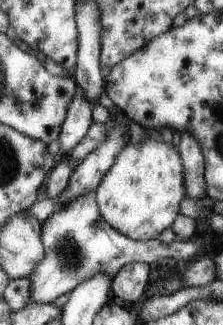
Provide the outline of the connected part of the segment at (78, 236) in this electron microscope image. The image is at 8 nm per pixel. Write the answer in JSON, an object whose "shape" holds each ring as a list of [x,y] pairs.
{"shape":[[[94,191],[87,192],[83,195],[78,195],[73,201],[69,202],[68,204],[65,204],[62,208],[59,208],[57,211],[55,210],[52,212],[43,222],[42,222],[42,231],[41,231],[41,240],[42,240],[42,246],[43,251],[45,252],[45,255],[38,261],[37,265],[34,267],[33,270],[30,271],[29,275],[26,275],[26,278],[29,280],[30,283],[30,301],[29,303],[33,304],[51,304],[55,300],[59,298],[64,298],[65,295],[67,295],[71,289],[73,289],[76,285],[79,285],[80,282],[83,280],[89,279],[90,277],[93,277],[96,273],[103,272],[110,278],[115,277],[115,274],[118,272],[118,269],[121,269],[125,264],[131,263],[131,262],[141,262],[144,264],[150,264],[152,261],[163,259],[163,258],[169,258],[169,259],[175,259],[175,261],[178,262],[190,262],[191,259],[195,259],[198,255],[201,255],[201,243],[195,243],[195,241],[187,241],[187,240],[181,240],[180,242],[177,241],[177,239],[173,240],[169,243],[163,243],[159,240],[151,240],[149,242],[140,242],[140,241],[133,241],[129,238],[126,238],[124,235],[121,235],[116,229],[113,229],[102,217],[99,213],[95,194]]]}

